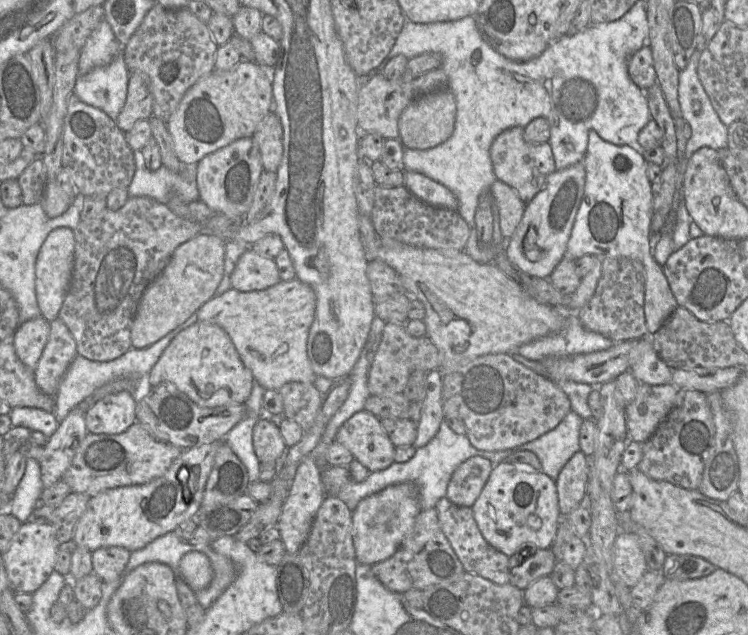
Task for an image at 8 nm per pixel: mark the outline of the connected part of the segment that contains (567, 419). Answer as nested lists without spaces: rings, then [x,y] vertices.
[[[570,410],[553,430],[539,438],[512,449],[483,451],[481,457],[497,465],[516,452],[530,451],[538,457],[541,471],[555,481],[569,459],[580,451],[579,433],[582,422],[583,419]]]

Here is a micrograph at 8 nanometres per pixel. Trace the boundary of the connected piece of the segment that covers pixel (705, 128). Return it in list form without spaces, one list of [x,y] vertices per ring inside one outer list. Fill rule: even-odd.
[[[696,49],[686,68],[679,72],[678,100],[682,118],[689,123],[692,130],[692,135],[687,140],[684,160],[689,160],[692,154],[701,147],[713,149],[728,147],[728,127],[720,120],[698,77],[697,68],[703,51],[703,49]]]

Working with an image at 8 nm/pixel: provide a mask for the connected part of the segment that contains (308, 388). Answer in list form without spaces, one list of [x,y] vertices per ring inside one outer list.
[[[288,382],[277,391],[283,400],[282,417],[308,430],[318,414],[321,393],[313,384],[304,382]]]

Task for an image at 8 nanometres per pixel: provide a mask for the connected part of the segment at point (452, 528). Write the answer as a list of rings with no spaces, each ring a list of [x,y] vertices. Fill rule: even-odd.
[[[446,497],[441,498],[435,509],[439,525],[466,572],[479,575],[497,584],[509,583],[509,557],[492,547],[482,536],[473,517],[472,508],[459,507]]]

